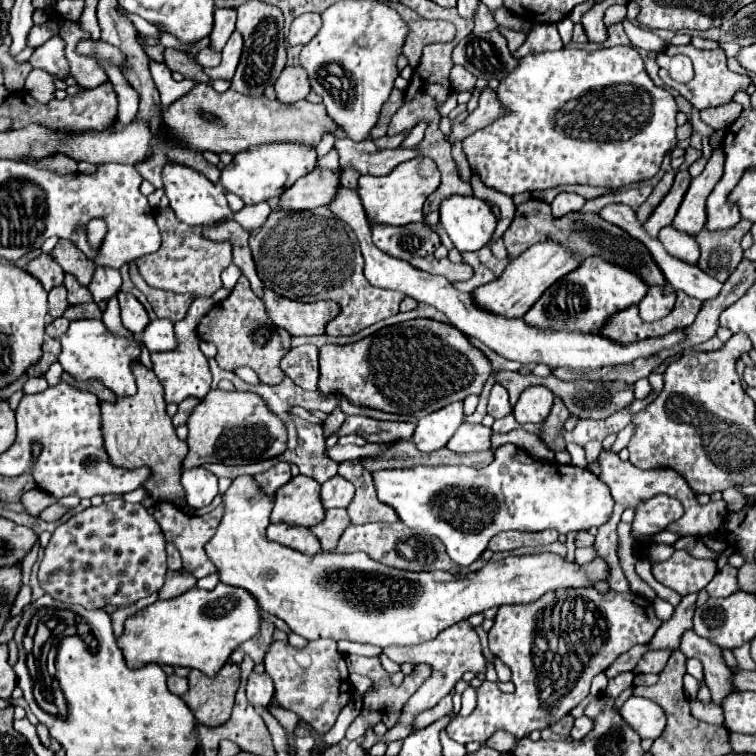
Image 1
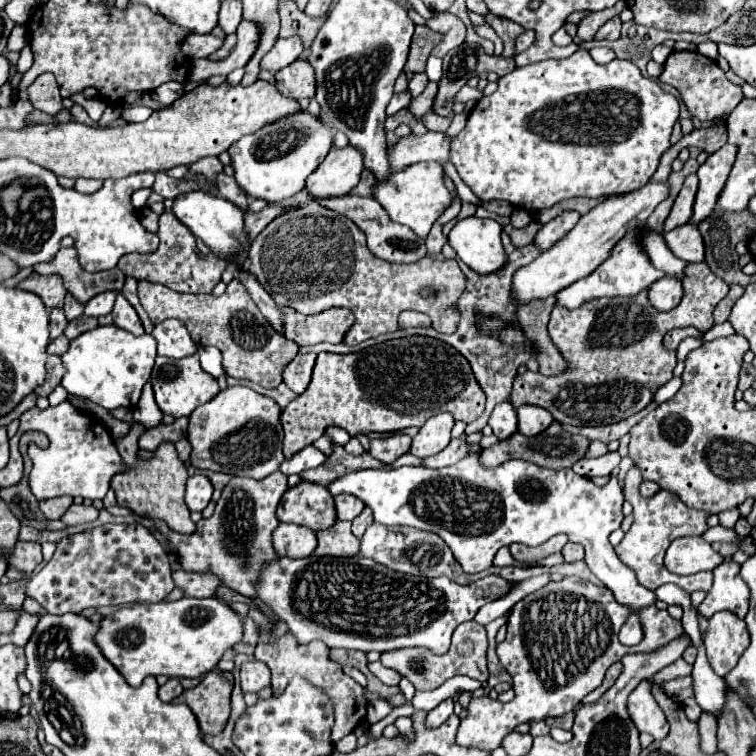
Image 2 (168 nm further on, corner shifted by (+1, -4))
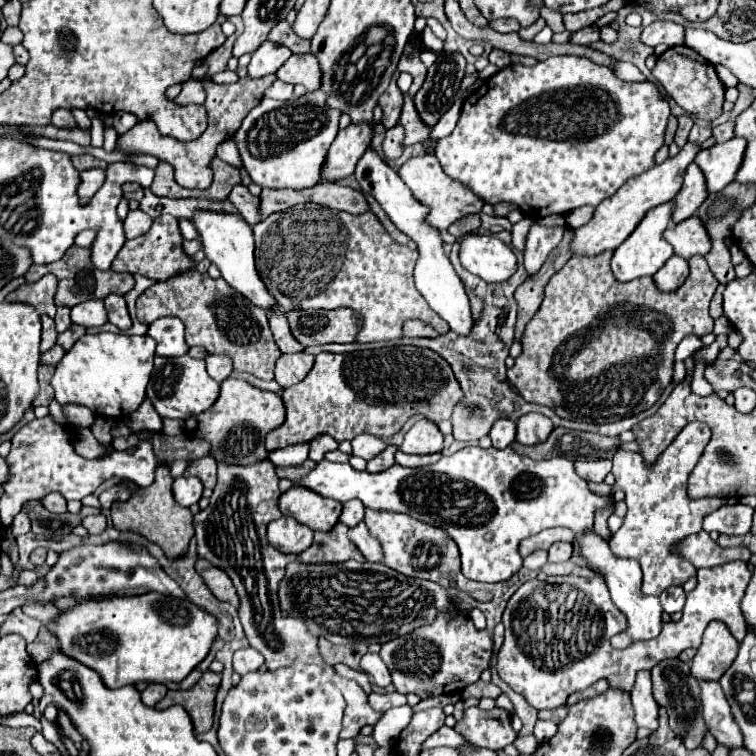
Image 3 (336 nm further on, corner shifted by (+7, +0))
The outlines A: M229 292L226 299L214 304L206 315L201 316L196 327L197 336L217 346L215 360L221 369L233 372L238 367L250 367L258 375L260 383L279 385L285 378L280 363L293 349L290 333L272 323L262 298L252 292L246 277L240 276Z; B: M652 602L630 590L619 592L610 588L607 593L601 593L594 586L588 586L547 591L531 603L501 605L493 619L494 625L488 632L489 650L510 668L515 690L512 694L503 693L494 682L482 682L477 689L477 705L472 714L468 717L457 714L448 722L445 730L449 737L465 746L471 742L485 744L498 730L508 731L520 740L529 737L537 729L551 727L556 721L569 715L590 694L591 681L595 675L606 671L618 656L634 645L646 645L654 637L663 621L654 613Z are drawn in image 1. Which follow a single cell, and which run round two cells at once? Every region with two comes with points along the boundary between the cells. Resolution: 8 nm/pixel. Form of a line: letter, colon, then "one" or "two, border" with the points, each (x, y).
A: one
B: one

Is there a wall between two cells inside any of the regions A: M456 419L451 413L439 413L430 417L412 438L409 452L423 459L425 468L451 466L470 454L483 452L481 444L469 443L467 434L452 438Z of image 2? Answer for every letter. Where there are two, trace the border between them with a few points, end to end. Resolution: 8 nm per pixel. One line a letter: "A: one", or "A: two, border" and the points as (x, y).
A: two, border (452, 438), (439, 452), (428, 456), (424, 460)

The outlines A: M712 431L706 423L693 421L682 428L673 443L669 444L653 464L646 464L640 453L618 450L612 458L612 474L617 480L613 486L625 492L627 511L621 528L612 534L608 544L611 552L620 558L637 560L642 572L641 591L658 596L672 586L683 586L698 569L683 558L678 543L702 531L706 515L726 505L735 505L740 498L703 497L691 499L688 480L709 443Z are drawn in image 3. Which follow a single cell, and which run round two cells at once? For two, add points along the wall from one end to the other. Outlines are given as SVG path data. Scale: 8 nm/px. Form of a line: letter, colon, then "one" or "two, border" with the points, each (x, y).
A: one

